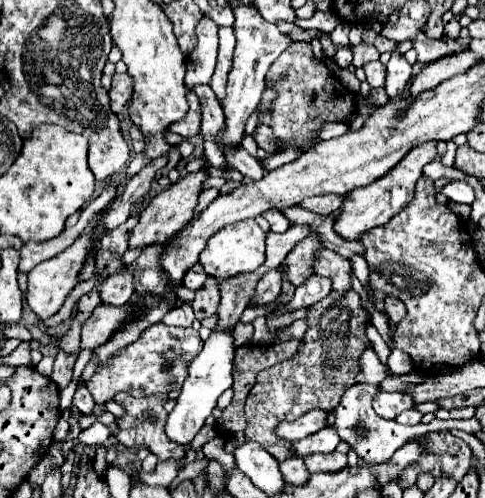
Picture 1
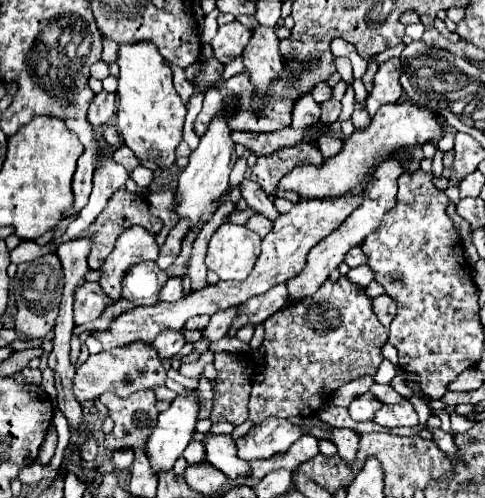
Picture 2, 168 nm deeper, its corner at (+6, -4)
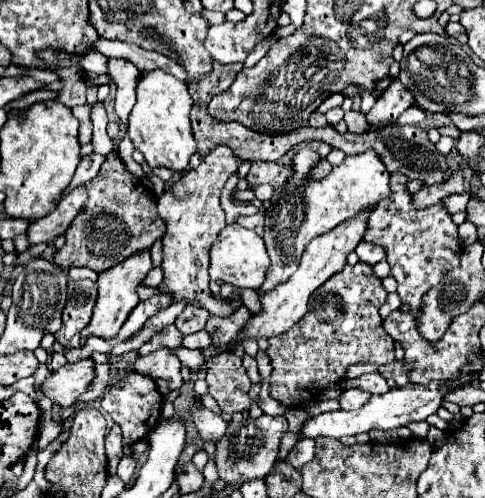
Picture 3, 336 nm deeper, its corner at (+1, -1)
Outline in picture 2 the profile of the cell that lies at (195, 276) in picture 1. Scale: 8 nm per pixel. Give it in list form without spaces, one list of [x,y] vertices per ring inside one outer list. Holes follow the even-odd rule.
[[[170,277],[168,283],[160,291],[160,301],[180,301],[182,297],[184,297],[182,279],[180,277]]]

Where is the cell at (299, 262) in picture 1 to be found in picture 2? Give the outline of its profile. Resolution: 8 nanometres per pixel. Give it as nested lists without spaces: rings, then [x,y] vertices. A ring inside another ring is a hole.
[[[288,281],[278,283],[276,287],[272,287],[272,291],[264,293],[264,295],[248,299],[248,303],[240,307],[240,315],[234,319],[234,325],[230,327],[228,335],[236,335],[236,331],[242,325],[248,325],[248,323],[256,325],[260,321],[266,321],[272,313],[276,313],[278,309],[284,307],[286,299],[288,299]]]

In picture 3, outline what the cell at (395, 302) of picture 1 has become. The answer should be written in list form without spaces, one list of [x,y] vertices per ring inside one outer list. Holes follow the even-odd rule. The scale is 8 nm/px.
[[[389,294],[389,296],[387,296],[387,300],[385,300],[385,304],[383,304],[383,306],[381,306],[381,310],[379,310],[381,318],[385,320],[385,318],[387,318],[387,314],[389,314],[389,312],[393,312],[393,310],[397,310],[399,306],[401,306],[399,296],[397,296],[397,294]]]

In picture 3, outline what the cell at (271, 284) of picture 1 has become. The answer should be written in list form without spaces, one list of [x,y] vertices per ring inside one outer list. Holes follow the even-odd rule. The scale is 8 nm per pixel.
[[[201,330],[197,334],[191,334],[191,336],[183,336],[183,340],[181,340],[181,346],[185,346],[185,348],[197,348],[197,350],[207,348],[209,344],[211,344],[211,336],[205,330]]]

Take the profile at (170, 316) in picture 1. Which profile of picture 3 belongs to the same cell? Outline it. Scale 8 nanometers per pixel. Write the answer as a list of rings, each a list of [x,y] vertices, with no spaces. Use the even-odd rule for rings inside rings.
[[[161,348],[149,356],[141,356],[135,360],[133,368],[139,374],[145,374],[149,378],[161,378],[169,384],[169,390],[177,390],[183,384],[181,378],[181,362],[177,360],[177,356],[173,356],[171,348]]]

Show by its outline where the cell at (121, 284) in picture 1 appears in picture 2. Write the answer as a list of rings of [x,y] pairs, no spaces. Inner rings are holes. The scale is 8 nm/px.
[[[84,283],[74,295],[74,323],[82,325],[96,321],[104,309],[114,303],[114,299],[104,297],[104,291],[100,291],[98,283]]]

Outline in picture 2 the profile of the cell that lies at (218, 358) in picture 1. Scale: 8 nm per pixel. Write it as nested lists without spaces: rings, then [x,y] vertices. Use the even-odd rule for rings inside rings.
[[[186,389],[184,395],[178,395],[172,405],[158,415],[158,423],[152,429],[152,435],[148,439],[146,451],[148,451],[148,459],[152,469],[158,471],[166,471],[172,469],[174,461],[182,455],[182,451],[186,449],[186,445],[192,441],[192,435],[196,431],[196,423],[198,423],[198,411],[200,411],[200,397],[198,397],[198,389]]]

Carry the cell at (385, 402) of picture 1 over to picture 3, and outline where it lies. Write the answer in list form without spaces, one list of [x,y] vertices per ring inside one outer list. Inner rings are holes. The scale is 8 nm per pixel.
[[[343,390],[341,396],[339,396],[339,404],[343,410],[357,410],[361,408],[367,400],[369,400],[369,392],[363,392],[363,390]]]

